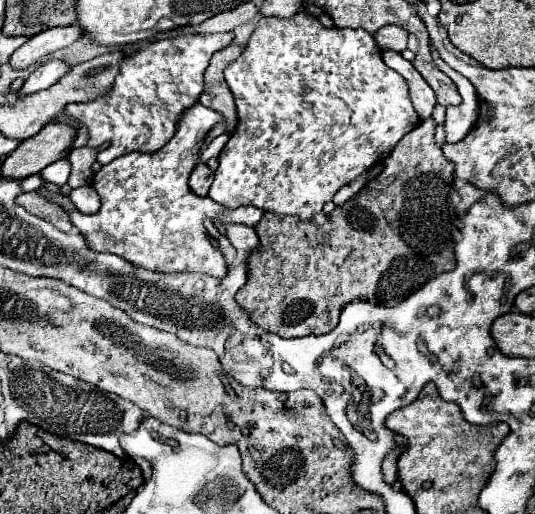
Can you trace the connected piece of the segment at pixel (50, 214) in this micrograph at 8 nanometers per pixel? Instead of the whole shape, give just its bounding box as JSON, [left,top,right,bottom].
[17,192,73,232]

